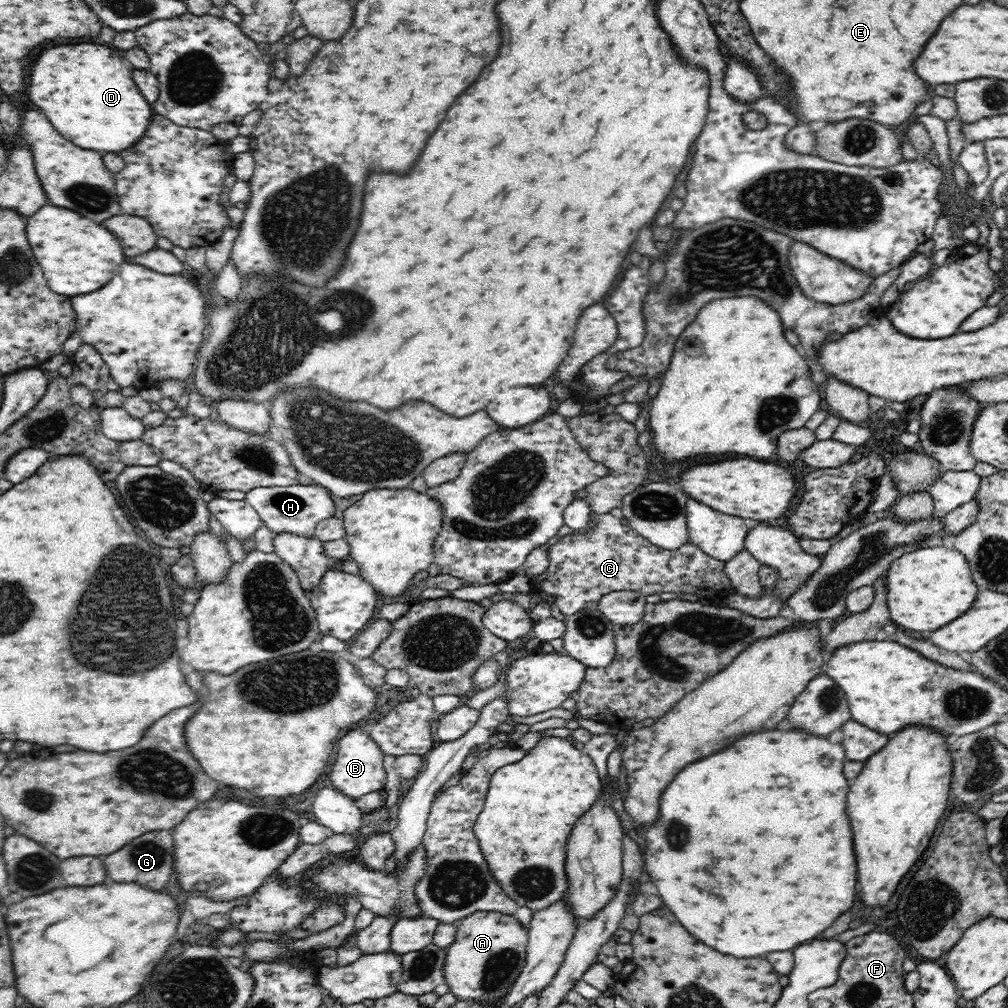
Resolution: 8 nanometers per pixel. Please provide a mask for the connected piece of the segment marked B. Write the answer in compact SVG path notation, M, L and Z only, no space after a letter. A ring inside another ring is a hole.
M348 730L345 736L338 742L338 752L330 771L330 784L337 792L356 802L365 794L382 791L385 789L386 772L382 765L384 753L380 750L376 741L368 735L368 730Z

